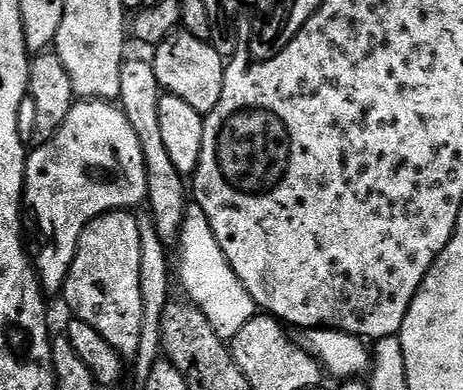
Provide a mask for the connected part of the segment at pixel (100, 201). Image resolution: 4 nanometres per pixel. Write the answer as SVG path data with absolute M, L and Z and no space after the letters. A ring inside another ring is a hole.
M85 99L82 101L76 101L73 106L69 109L69 117L65 117L65 121L59 126L59 128L55 131L55 134L51 136L50 139L40 142L38 144L39 148L36 149L36 151L32 150L30 154L28 154L27 157L27 168L25 169L25 181L23 182L23 205L26 211L26 214L29 216L31 214L31 219L33 222L36 223L37 226L39 226L39 236L36 237L35 243L39 248L34 248L33 251L33 262L35 264L35 272L39 274L39 283L41 286L43 286L44 292L48 296L56 295L58 296L60 292L63 290L63 286L67 284L67 278L69 277L69 269L73 265L73 261L75 260L75 254L77 253L77 249L79 248L79 242L81 241L81 233L87 226L93 222L95 218L98 217L98 215L106 215L109 211L125 211L128 209L135 209L135 206L138 205L138 203L142 204L144 200L147 198L147 170L145 169L145 153L141 153L141 141L137 141L137 133L133 133L133 125L129 125L129 117L125 117L125 113L123 112L123 108L116 105L114 102L108 101L106 99Z

